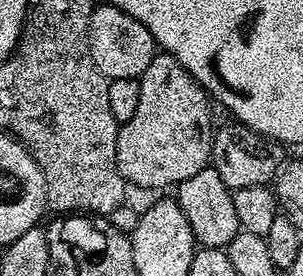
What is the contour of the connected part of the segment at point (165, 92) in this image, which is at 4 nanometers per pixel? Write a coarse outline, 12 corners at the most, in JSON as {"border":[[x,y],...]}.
{"border":[[171,54],[140,79],[117,132],[130,187],[210,165],[211,99]]}

